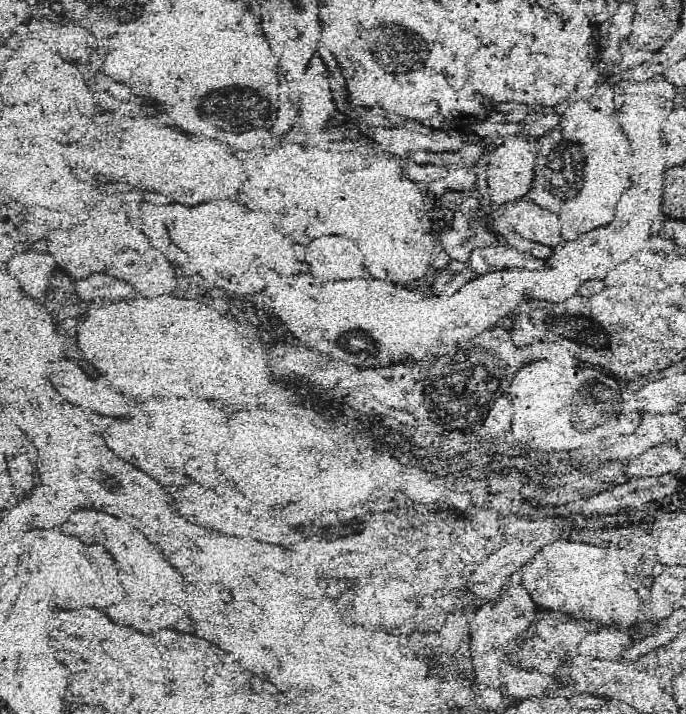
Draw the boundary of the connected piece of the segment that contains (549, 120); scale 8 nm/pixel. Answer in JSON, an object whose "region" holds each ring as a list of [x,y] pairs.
{"region":[[[545,113],[541,117],[537,117],[531,125],[529,125],[529,135],[531,137],[541,137],[543,133],[547,133],[549,129],[553,129],[559,123],[559,115],[557,113]]]}

